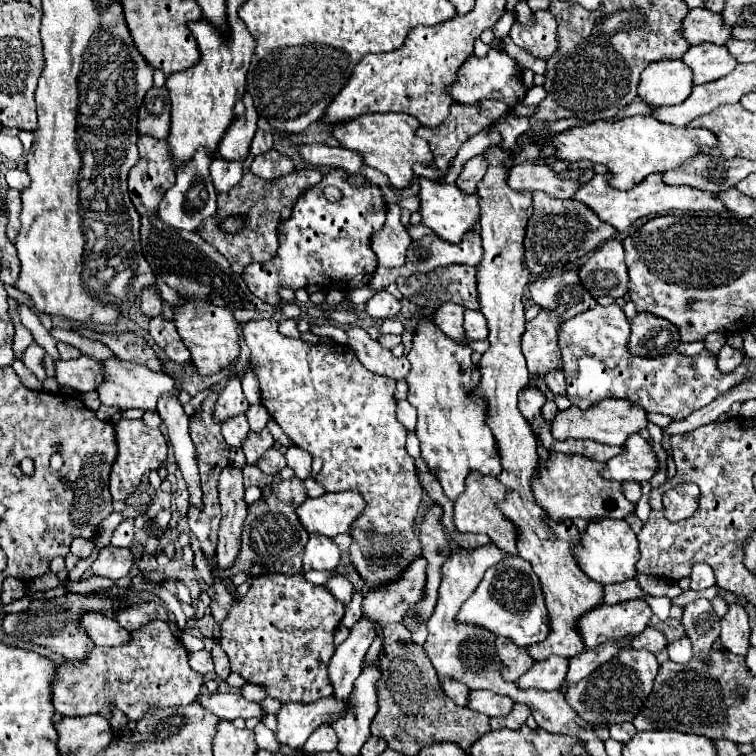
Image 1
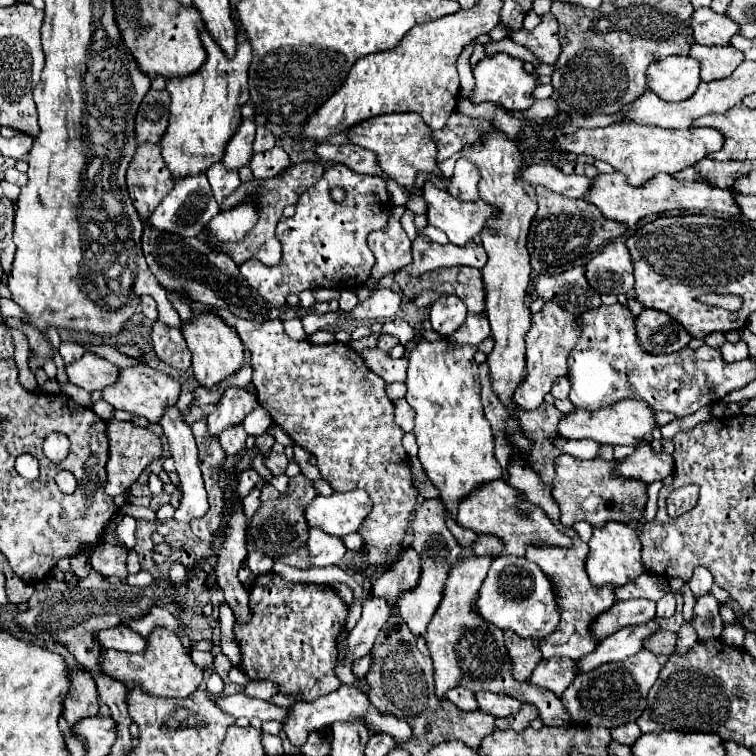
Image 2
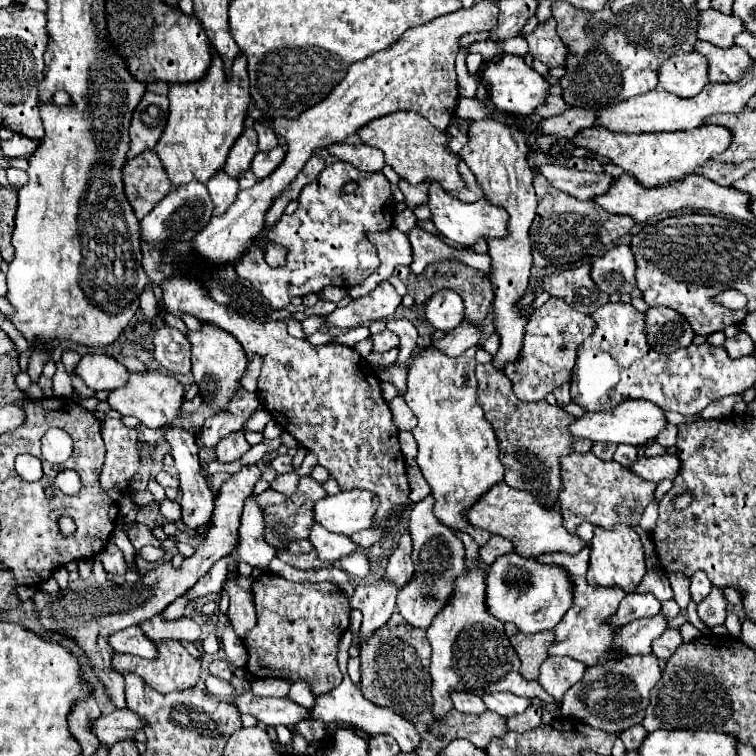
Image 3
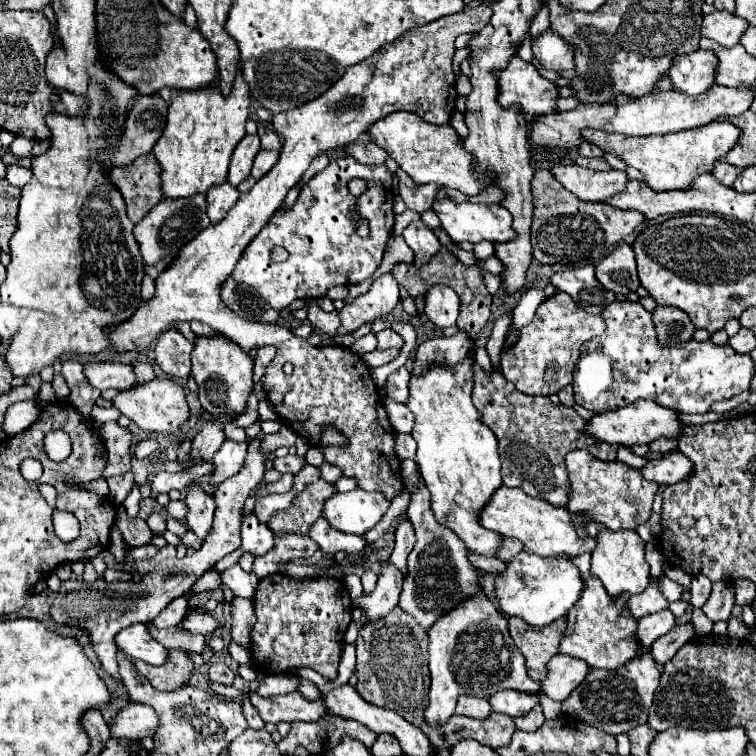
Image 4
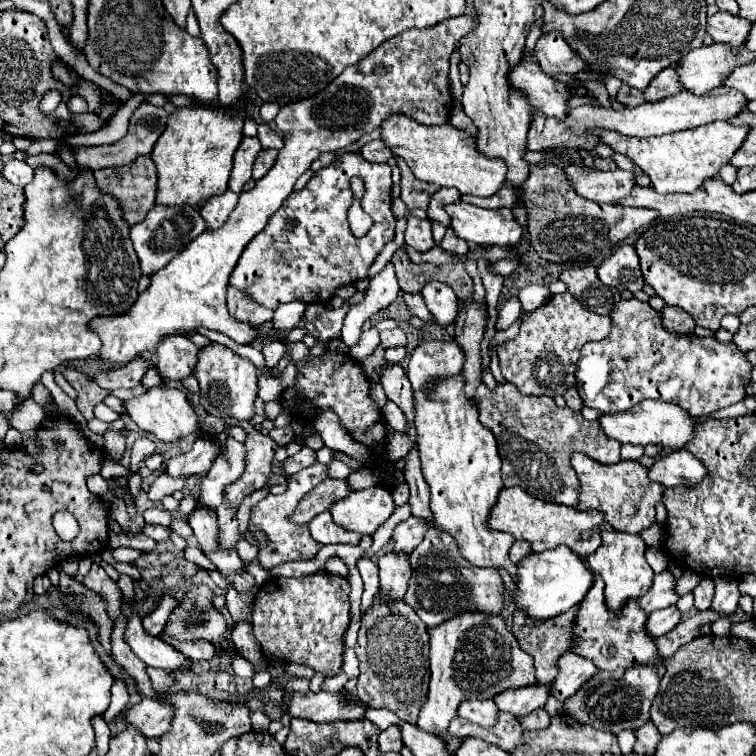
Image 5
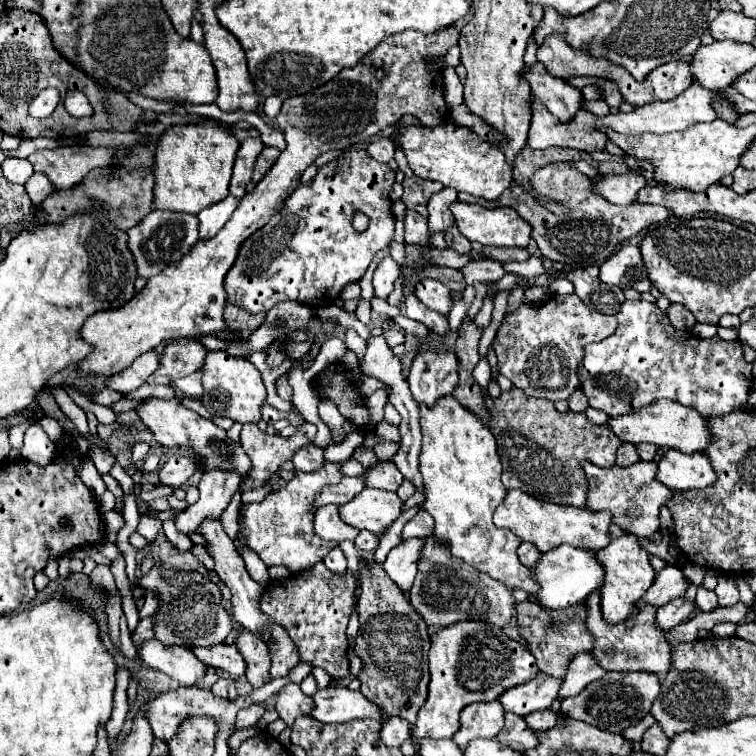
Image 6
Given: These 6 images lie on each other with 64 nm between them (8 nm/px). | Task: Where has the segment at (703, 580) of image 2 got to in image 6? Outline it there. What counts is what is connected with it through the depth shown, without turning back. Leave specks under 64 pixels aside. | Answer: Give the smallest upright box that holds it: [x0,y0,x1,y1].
[696,586,718,612]

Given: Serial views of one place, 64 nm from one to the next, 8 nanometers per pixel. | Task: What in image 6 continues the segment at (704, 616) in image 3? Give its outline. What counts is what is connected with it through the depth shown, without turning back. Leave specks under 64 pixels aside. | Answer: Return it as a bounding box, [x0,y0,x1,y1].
[714,576,738,606]

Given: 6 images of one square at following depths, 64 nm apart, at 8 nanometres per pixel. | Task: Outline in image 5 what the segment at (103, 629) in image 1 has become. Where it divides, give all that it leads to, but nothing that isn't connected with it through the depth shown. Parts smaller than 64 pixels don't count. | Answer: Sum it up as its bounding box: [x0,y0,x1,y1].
[124,614,192,670]

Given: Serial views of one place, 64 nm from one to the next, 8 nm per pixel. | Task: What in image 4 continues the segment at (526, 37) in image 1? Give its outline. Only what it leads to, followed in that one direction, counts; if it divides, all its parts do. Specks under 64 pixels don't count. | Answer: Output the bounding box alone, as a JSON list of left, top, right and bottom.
[532,28,574,70]

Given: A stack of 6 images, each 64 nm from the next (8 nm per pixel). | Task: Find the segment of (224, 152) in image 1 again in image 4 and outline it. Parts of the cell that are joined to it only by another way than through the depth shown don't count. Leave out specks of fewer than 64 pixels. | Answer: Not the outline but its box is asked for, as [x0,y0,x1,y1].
[228,134,260,186]

